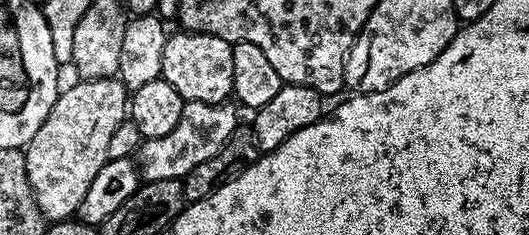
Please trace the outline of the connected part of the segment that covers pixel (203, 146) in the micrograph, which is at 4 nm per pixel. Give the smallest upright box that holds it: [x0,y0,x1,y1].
[138,101,238,181]

